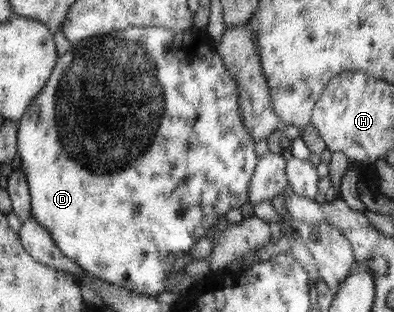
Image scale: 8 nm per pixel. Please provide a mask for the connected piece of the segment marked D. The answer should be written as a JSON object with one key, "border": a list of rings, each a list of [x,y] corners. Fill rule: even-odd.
{"border":[[[130,26],[113,34],[99,34],[73,45],[58,59],[57,68],[45,88],[33,100],[26,115],[18,121],[17,152],[21,171],[26,175],[31,196],[31,216],[49,233],[59,251],[73,260],[87,274],[114,286],[124,286],[138,294],[154,296],[164,292],[164,282],[172,274],[178,254],[186,254],[198,242],[216,216],[240,209],[249,200],[249,182],[256,170],[258,158],[253,136],[246,128],[240,113],[240,89],[226,64],[212,48],[208,37],[200,30],[174,32],[167,28]]]}

